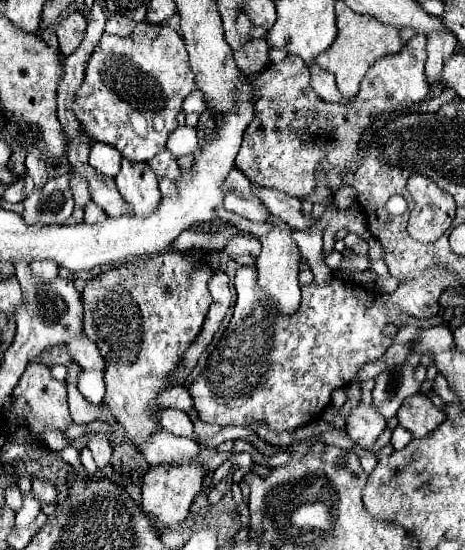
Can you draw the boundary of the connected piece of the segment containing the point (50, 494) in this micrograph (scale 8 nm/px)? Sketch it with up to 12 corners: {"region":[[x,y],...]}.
{"region":[[33,480],[41,506],[55,502],[57,490],[49,480]]}

